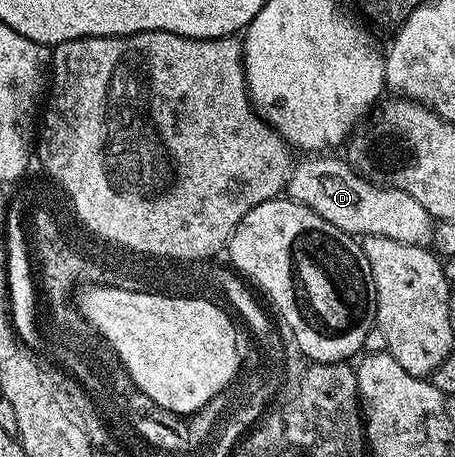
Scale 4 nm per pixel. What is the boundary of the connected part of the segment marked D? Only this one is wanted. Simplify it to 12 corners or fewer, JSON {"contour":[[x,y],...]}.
{"contour":[[343,157],[297,161],[287,197],[353,236],[433,241],[414,196]]}

